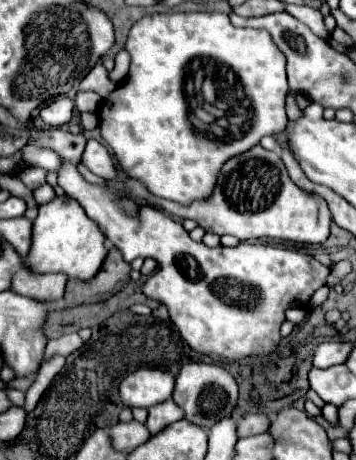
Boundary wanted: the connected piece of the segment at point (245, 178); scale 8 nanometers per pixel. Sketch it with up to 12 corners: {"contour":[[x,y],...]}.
{"contour":[[260,145],[230,159],[210,201],[146,199],[204,231],[324,243],[326,203]]}

